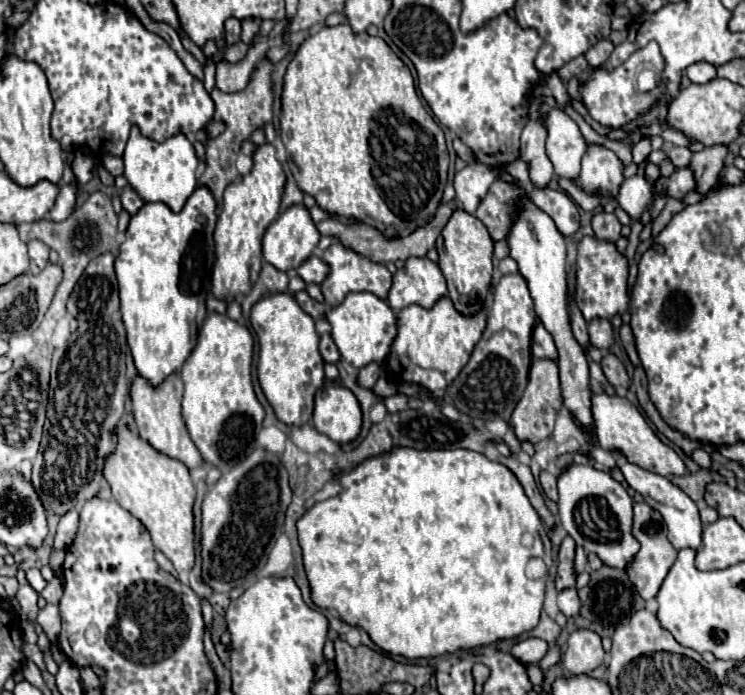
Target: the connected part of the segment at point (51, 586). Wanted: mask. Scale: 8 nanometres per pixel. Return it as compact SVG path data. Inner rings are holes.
M55 576L55 578L47 584L47 588L41 592L41 596L43 596L47 602L51 602L51 604L57 604L57 602L61 600L61 594L63 594L63 580L61 580L61 576Z

